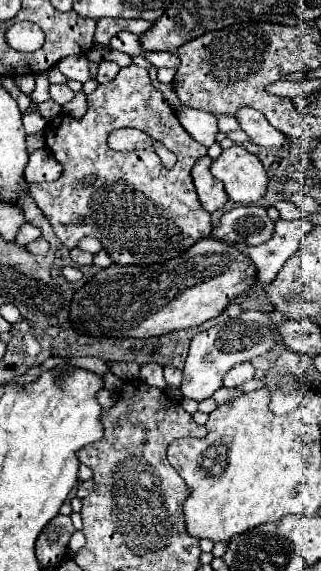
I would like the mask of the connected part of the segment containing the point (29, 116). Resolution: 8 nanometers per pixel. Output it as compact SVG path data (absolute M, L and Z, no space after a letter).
M29 111L23 115L23 127L25 127L25 133L37 133L37 131L43 131L47 125L47 121L37 113L37 111Z

